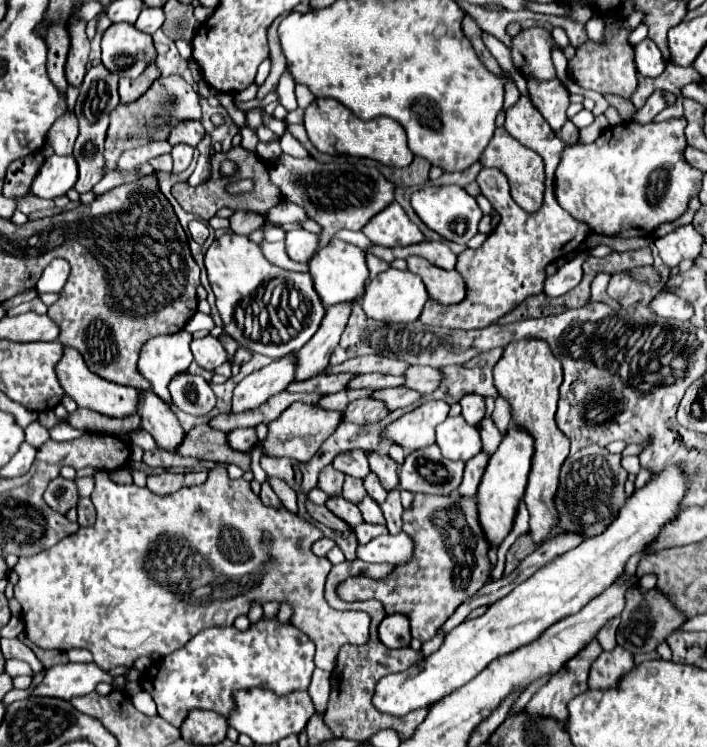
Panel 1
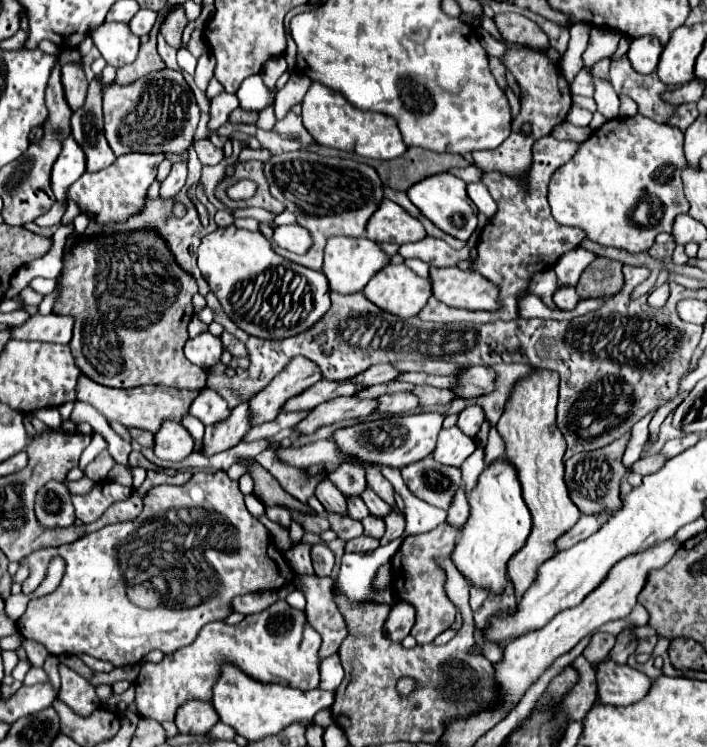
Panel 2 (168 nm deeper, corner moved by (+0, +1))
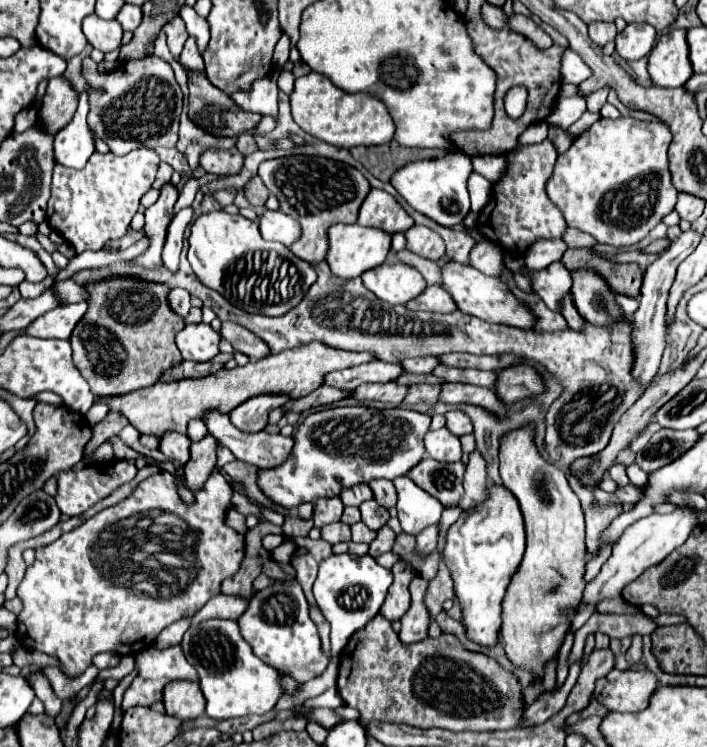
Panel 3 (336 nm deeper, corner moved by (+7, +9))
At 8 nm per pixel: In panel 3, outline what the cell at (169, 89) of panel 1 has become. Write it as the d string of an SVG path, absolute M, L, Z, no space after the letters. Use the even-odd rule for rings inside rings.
M149 55L121 61L113 71L99 73L97 63L83 59L81 73L89 89L89 127L103 139L111 153L123 155L135 147L175 147L179 115L183 111L183 91L173 77L173 69L163 59Z

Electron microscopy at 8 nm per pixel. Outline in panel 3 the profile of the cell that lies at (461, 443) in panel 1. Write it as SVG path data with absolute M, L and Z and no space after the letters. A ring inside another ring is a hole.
M447 427L437 429L437 431L427 431L425 433L425 451L427 457L435 461L447 461L455 463L461 459L461 441L459 437L451 435Z

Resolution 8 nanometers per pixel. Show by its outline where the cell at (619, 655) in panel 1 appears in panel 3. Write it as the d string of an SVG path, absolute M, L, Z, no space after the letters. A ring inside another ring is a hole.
M613 669L595 687L595 699L609 711L639 713L647 707L657 689L657 677L647 671L617 671Z

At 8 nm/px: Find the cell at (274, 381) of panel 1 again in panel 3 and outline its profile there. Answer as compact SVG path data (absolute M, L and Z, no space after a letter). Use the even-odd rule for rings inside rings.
M207 435L203 441L191 443L191 459L183 467L185 471L185 483L191 491L199 491L203 483L209 479L211 471L215 469L215 449L219 443L215 443L215 437Z

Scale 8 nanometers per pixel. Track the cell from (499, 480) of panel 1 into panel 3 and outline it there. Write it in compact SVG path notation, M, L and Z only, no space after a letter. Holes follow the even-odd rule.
M491 485L491 497L487 503L465 511L447 531L447 545L443 551L443 561L451 571L455 583L455 597L461 605L461 623L465 627L467 639L493 647L499 643L501 631L501 603L505 589L515 575L525 553L525 527L519 515L519 505L515 497L505 487Z

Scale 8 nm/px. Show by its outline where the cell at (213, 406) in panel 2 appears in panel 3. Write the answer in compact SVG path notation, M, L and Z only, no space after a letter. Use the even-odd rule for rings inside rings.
M207 415L205 425L217 443L227 447L235 459L251 463L259 469L277 467L287 459L293 447L293 437L269 435L265 430L255 435L243 435L231 425L227 415Z

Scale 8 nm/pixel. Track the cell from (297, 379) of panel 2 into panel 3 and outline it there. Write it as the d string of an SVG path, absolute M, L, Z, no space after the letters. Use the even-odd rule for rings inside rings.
M257 395L255 399L249 399L247 403L235 407L235 411L229 413L229 419L235 427L239 427L239 431L257 433L265 429L269 411L285 403L289 403L287 395Z

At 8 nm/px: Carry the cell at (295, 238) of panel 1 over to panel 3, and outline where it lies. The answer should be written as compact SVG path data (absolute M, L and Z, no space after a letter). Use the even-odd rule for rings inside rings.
M265 209L263 213L259 213L257 217L257 225L259 231L263 235L263 239L267 241L279 241L283 245L291 245L299 239L301 235L301 227L295 219L291 219L289 215L285 215L283 211L269 211Z

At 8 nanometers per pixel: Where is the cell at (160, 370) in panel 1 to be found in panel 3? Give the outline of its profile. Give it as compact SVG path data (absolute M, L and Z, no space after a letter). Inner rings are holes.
M199 421L191 423L191 427L187 429L187 437L189 437L191 441L201 441L201 439L207 437L207 435L209 435L209 431L207 431L205 423L199 423Z

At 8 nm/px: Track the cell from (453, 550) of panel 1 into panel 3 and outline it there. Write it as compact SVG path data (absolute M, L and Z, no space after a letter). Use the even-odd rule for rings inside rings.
M415 577L411 583L411 607L409 611L401 617L401 631L399 631L399 641L403 645L407 643L417 643L423 637L427 637L427 627L429 627L429 611L423 603L427 591L427 581L423 577Z

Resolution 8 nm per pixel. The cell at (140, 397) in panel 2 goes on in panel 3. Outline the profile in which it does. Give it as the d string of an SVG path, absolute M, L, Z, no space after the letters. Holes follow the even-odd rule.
M315 341L315 343L293 347L275 355L267 355L259 361L249 361L247 365L235 367L233 371L219 369L217 373L207 377L183 379L177 383L155 383L151 387L131 391L121 397L101 399L101 401L109 403L113 411L123 413L139 433L163 437L167 431L187 433L187 423L191 419L205 419L205 413L209 411L231 413L237 405L245 403L247 399L255 395L287 395L291 399L305 397L307 393L323 385L325 375L339 369L369 363L373 359L375 355L371 355L369 351L363 351L363 353L343 351L343 349L333 349L329 345Z

